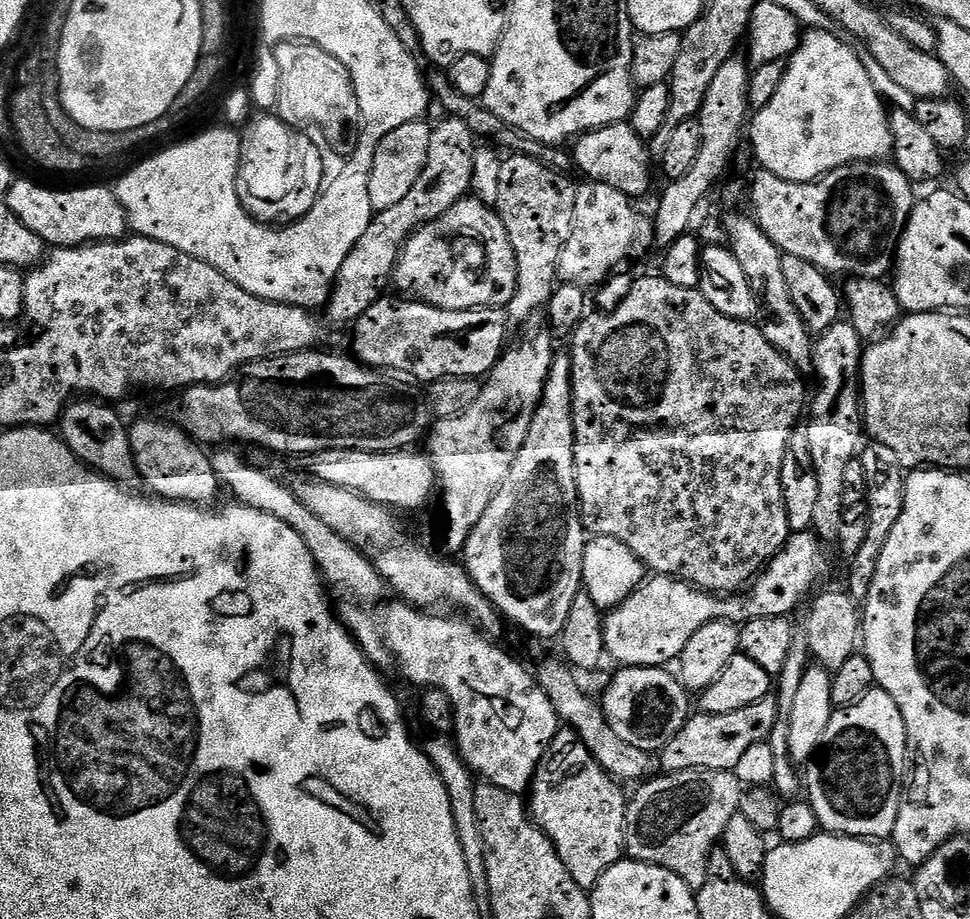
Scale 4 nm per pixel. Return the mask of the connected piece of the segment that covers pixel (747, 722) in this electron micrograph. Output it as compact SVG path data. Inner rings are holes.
M769 694L758 702L750 702L742 710L733 710L730 714L689 715L684 728L658 754L658 764L665 773L685 772L686 770L718 770L730 772L736 769L742 754L750 746L763 744L772 735L774 726L781 723L780 702L775 695Z

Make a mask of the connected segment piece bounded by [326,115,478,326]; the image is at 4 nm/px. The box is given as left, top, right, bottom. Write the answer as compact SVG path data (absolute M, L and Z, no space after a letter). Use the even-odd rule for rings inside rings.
M445 115L443 119L431 125L430 150L426 150L426 166L422 166L418 182L410 186L406 198L402 198L398 206L390 206L390 210L373 215L370 226L366 226L366 234L358 238L354 250L350 250L346 262L342 262L342 270L338 270L336 283L326 303L328 316L334 323L355 325L357 318L366 314L366 310L370 310L370 306L385 295L384 287L393 279L396 259L406 241L423 224L434 222L434 218L442 218L450 206L471 193L468 191L476 176L476 160L472 155L476 152L478 138L470 126L462 122L462 118Z

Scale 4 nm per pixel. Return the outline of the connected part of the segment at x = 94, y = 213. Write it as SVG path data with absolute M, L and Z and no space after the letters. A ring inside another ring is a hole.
M13 179L12 187L8 190L6 197L10 210L34 234L38 234L44 239L45 245L56 248L79 248L81 244L95 244L105 240L123 240L129 231L128 216L124 213L124 208L120 204L120 199L116 196L111 187L108 188L68 188L65 192L55 192L52 188L43 188L40 184L35 184L32 180Z

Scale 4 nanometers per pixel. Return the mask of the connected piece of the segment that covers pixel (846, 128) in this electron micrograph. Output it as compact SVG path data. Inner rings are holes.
M808 30L801 35L800 44L796 47L796 51L793 52L786 61L784 77L778 86L778 94L774 94L774 98L770 98L768 105L759 109L759 111L751 117L750 136L752 132L752 152L756 155L756 160L760 163L759 167L763 169L763 171L773 172L778 178L789 180L795 184L805 184L811 180L818 180L821 176L825 176L827 172L833 172L834 169L841 168L847 164L859 164L862 160L884 162L893 155L889 113L884 97L881 96L875 88L874 83L870 80L870 75L867 74L866 68L859 60L858 54L848 45L848 42L839 41L834 34L828 32Z

